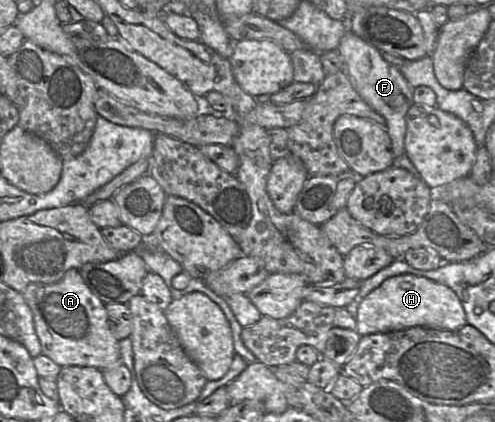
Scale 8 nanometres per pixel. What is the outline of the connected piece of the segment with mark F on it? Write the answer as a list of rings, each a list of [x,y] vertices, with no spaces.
[[[350,30],[343,35],[337,51],[343,60],[344,71],[353,88],[371,108],[385,119],[386,131],[392,142],[392,153],[396,159],[405,152],[406,114],[413,104],[413,88],[402,75],[399,67],[387,62],[377,48]]]

